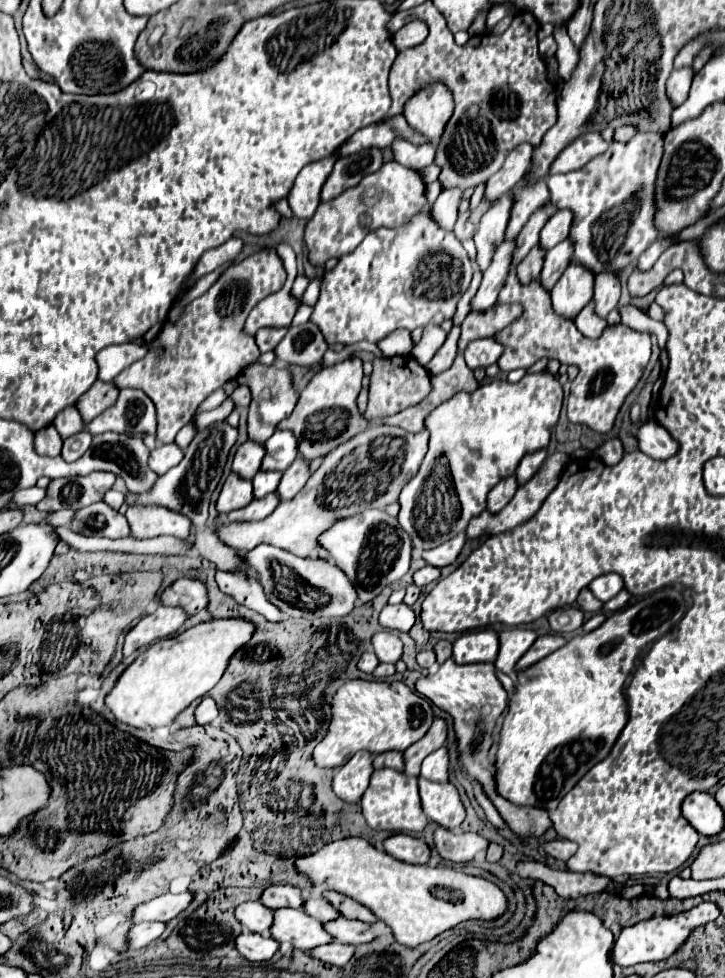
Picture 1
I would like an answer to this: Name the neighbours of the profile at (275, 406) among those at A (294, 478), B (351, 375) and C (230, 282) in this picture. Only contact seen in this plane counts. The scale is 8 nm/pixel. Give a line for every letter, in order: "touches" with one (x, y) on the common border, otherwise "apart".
A: apart
B: touches (291, 411)
C: touches (245, 367)

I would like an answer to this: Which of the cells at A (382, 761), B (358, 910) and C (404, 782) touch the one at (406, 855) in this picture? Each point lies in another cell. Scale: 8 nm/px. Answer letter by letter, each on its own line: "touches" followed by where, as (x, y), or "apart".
A: apart
B: apart
C: touches (401, 833)

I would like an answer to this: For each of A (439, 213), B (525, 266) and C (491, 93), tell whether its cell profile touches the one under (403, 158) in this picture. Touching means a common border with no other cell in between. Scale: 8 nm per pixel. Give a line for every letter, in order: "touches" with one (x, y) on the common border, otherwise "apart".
A: apart
B: apart
C: touches (435, 153)

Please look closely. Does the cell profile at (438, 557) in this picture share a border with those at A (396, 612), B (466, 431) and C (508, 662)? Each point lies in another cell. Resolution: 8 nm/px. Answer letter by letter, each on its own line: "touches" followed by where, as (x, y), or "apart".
A: apart
B: touches (442, 542)
C: apart

